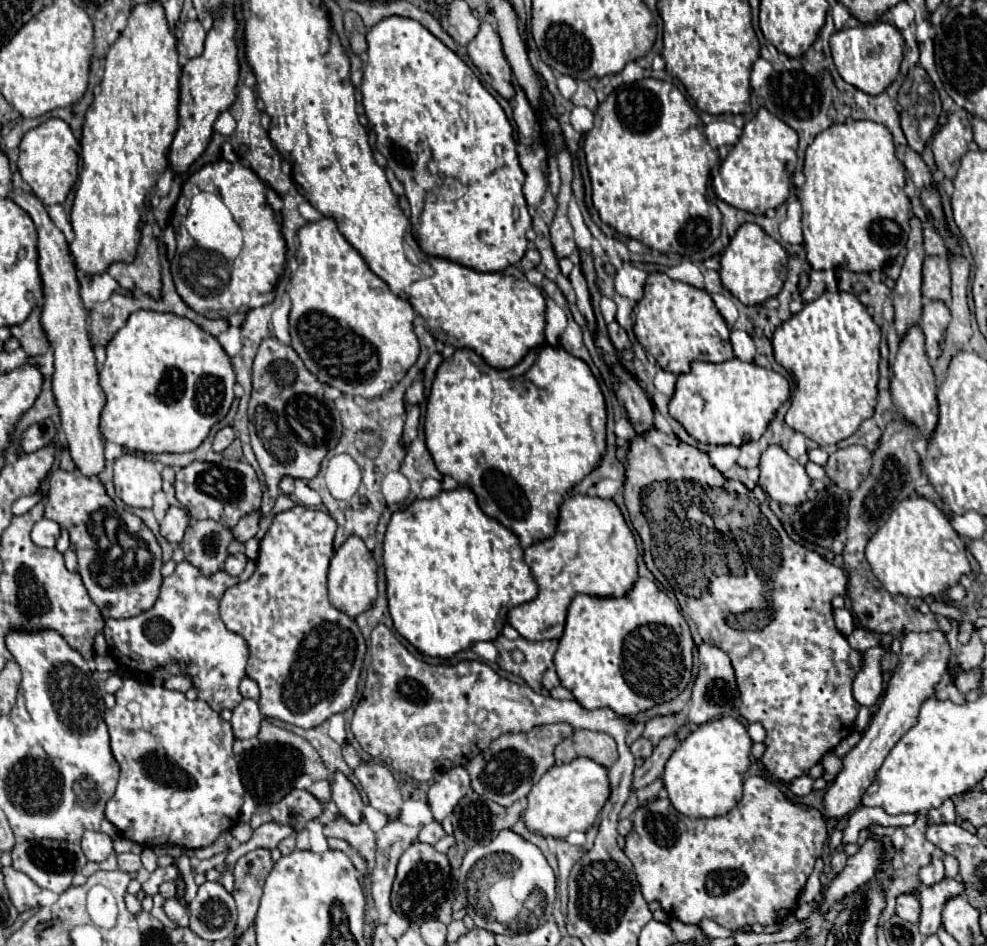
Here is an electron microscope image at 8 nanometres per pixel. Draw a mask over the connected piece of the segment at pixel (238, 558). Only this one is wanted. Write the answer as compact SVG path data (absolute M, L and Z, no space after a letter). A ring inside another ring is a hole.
M234 553L234 555L228 557L224 571L228 575L240 575L244 571L244 567L246 567L246 561L248 561L248 557L244 553Z

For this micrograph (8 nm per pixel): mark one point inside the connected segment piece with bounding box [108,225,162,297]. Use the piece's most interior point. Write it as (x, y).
(143, 275)

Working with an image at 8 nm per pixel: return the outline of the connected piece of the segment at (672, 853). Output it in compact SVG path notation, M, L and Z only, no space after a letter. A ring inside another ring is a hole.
M748 777L744 781L742 801L724 817L690 819L678 813L668 797L638 807L634 811L632 829L626 835L624 853L634 865L644 899L648 903L658 901L670 919L688 925L700 925L702 919L712 919L726 929L740 929L754 923L766 927L796 911L798 895L826 839L826 823L820 811L790 803L778 787L762 777Z

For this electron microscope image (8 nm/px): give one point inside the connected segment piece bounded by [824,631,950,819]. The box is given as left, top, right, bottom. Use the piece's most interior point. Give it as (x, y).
(924, 660)

